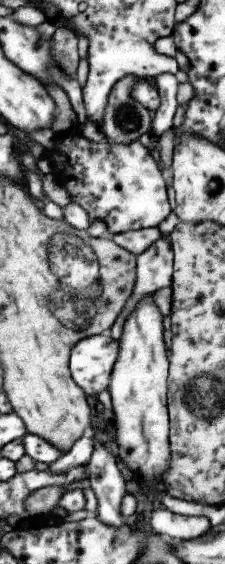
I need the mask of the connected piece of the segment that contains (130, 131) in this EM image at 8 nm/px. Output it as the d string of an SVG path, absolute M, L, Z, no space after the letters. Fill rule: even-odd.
M124 75L111 88L100 124L110 143L130 144L146 132L152 134L153 113L132 96L139 78Z

